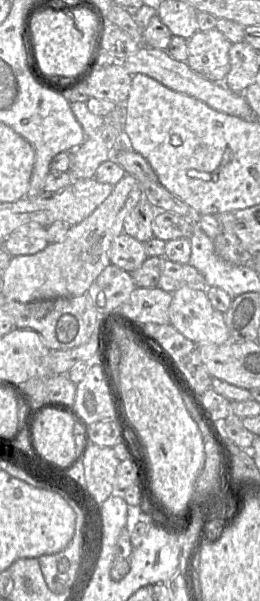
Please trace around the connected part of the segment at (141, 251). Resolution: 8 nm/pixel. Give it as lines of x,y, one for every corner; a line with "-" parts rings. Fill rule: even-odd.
122,233
112,242
109,259
111,265
132,273
143,265
147,255
143,243

